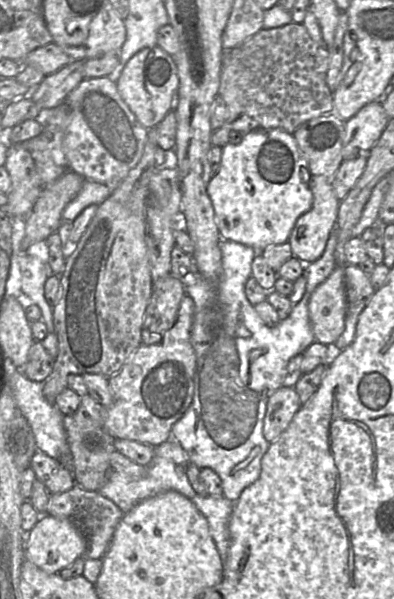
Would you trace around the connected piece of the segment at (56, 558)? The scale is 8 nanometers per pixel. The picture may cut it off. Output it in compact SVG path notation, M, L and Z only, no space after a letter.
M41 515L33 529L26 534L25 559L34 563L47 573L59 573L76 559L84 557L87 543L82 534L69 518Z

